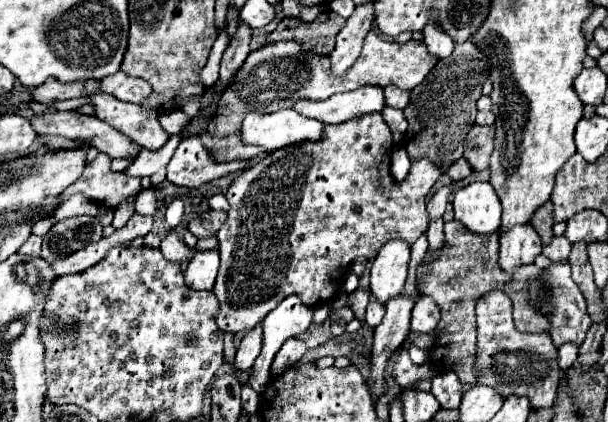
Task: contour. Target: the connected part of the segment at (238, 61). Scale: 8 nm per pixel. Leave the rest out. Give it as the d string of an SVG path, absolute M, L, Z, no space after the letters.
M240 21L240 27L236 29L236 39L230 41L230 45L228 45L228 49L224 51L224 57L222 57L220 79L218 79L218 83L222 87L226 87L232 81L232 75L240 69L246 55L250 53L250 47L248 47L250 37L252 37L252 29L244 21Z

